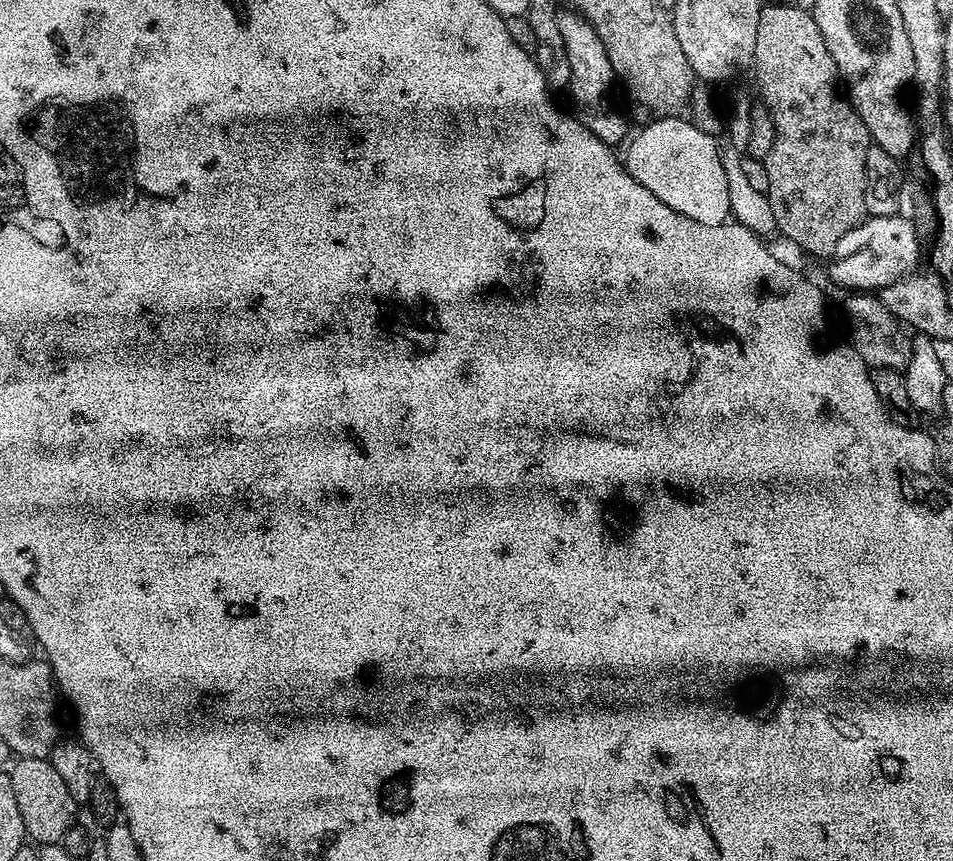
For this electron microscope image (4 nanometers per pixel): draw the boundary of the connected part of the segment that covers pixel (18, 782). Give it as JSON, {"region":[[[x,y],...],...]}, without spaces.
{"region":[[[25,756],[17,759],[10,768],[14,802],[18,804],[18,814],[22,814],[27,839],[37,840],[37,845],[60,844],[67,830],[77,823],[76,800],[71,788],[54,770],[51,759],[42,756]]]}

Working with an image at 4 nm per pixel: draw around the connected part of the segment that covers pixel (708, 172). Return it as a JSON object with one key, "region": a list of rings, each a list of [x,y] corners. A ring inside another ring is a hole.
{"region":[[[684,118],[654,120],[631,137],[626,167],[639,184],[671,209],[706,226],[725,223],[731,215],[726,170],[717,141]]]}

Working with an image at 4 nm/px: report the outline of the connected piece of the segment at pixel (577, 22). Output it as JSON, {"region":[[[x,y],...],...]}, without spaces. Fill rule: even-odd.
{"region":[[[571,10],[559,13],[558,30],[562,30],[562,42],[566,42],[566,56],[570,58],[572,67],[570,93],[572,92],[572,100],[576,103],[575,115],[580,123],[586,126],[586,130],[594,134],[594,138],[609,146],[617,146],[616,144],[620,143],[623,145],[629,135],[629,121],[626,119],[625,109],[616,105],[616,96],[612,93],[618,88],[618,77],[612,68],[606,46],[602,46],[598,34],[588,25],[588,21]]]}

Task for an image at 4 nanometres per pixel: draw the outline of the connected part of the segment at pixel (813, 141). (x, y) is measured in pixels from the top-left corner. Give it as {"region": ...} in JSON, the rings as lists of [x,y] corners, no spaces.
{"region":[[[776,4],[773,8],[761,7],[760,25],[756,35],[755,72],[756,80],[760,83],[759,99],[767,106],[776,131],[776,141],[770,150],[770,154],[763,160],[762,168],[764,168],[765,174],[768,175],[766,195],[770,202],[770,210],[774,210],[774,222],[779,235],[782,234],[786,239],[793,240],[802,251],[809,252],[812,256],[831,257],[836,251],[838,242],[842,242],[842,238],[846,238],[846,234],[850,234],[850,230],[854,230],[859,224],[863,224],[868,216],[866,210],[866,154],[870,143],[868,127],[864,125],[863,118],[852,107],[851,99],[842,91],[840,70],[836,67],[834,58],[826,46],[826,38],[822,34],[822,30],[818,30],[815,15],[809,9],[807,12],[804,8],[787,8],[784,4]]]}

